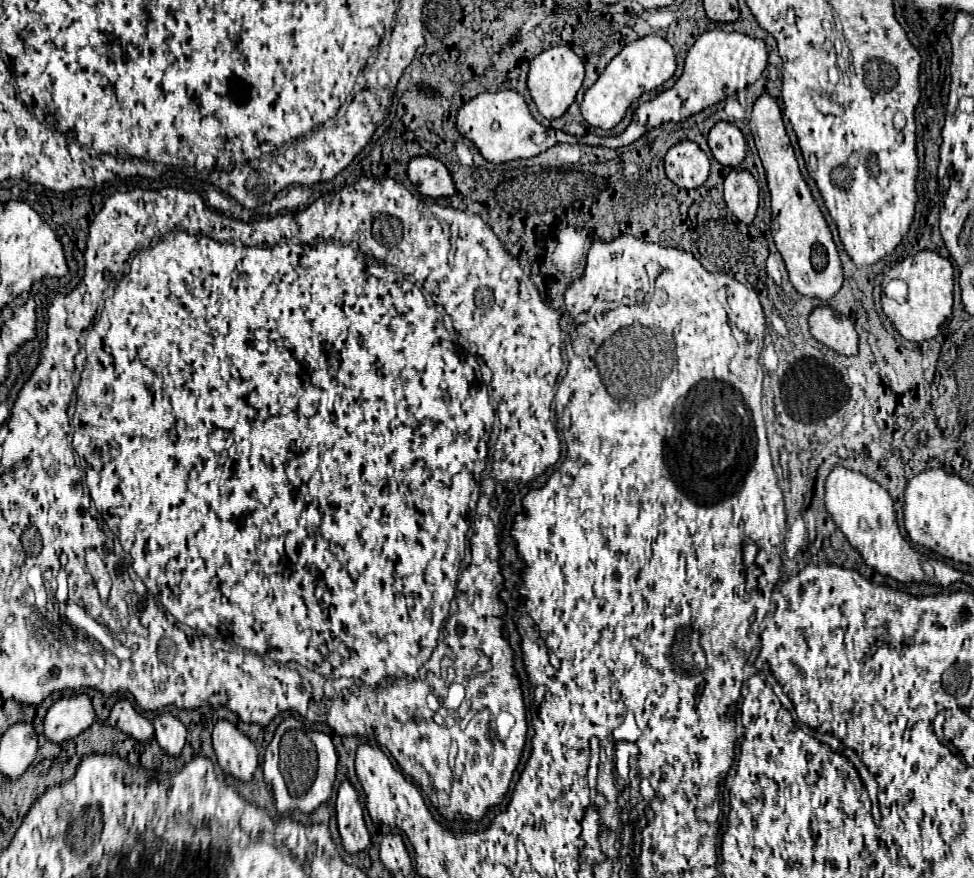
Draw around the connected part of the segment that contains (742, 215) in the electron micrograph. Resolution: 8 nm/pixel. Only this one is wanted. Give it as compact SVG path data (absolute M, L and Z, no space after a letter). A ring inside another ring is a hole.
M730 171L724 177L724 201L728 209L746 225L756 217L759 203L759 186L750 171Z

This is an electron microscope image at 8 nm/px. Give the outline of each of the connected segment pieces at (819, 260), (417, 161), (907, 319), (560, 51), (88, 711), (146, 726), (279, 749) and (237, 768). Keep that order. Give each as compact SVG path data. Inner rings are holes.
M762 95L756 99L752 109L752 125L756 127L758 133L756 147L770 187L772 237L776 249L780 251L786 263L794 289L802 295L828 301L842 287L842 267L838 249L832 241L832 233L826 225L824 215L818 209L818 203L814 201L804 177L800 175L794 149L782 123L782 111L770 95Z
M414 157L408 163L408 179L424 197L450 197L454 183L444 163L434 157Z
M918 251L916 255L906 257L902 263L892 267L884 275L882 285L886 285L890 279L902 279L908 285L906 303L896 303L894 299L882 295L884 313L896 325L898 333L908 341L928 341L936 337L940 327L952 317L952 291L954 291L952 263L934 251Z
M556 45L550 47L546 51L542 51L538 57L534 57L530 61L530 71L528 71L528 91L532 101L536 103L538 111L546 117L546 119L558 119L560 115L566 113L566 109L572 105L580 85L584 79L584 63L582 59L564 45Z
M88 695L58 699L48 709L44 719L44 735L52 743L68 741L86 731L94 721L94 709Z
M118 699L114 703L114 707L110 709L110 715L108 715L108 723L114 729L118 729L118 731L122 731L122 733L126 733L130 737L134 737L136 741L148 741L154 735L152 723L148 719L144 719L132 707L132 703L128 699Z
M284 719L268 745L262 763L264 781L272 789L278 811L298 809L302 813L312 813L320 803L328 801L336 779L336 763L338 755L326 733L306 729L300 719Z
M218 721L212 729L212 747L218 765L240 781L250 781L258 767L256 745L230 721Z

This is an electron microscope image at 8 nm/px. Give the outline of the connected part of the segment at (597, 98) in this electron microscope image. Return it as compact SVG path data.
M648 35L648 37L636 39L636 41L628 43L608 63L608 67L602 71L600 79L584 93L584 99L580 105L582 117L592 127L608 131L622 121L622 117L632 101L636 101L642 93L660 87L664 81L668 81L674 75L674 71L676 71L676 57L674 57L672 45L666 39L662 39L658 35Z

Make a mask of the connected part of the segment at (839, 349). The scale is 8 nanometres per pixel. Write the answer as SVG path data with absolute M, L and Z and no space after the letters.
M824 305L824 307L816 307L810 313L808 323L812 335L826 347L834 349L836 353L848 357L858 353L858 335L852 321L846 315L840 315L828 305Z

